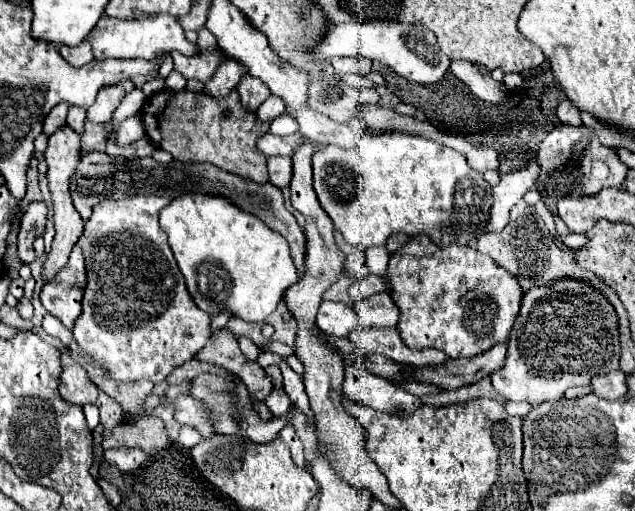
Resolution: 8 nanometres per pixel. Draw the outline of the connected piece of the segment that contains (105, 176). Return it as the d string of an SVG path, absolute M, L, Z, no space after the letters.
M90 152L78 162L78 168L70 178L70 192L82 220L88 220L92 214L92 208L108 198L128 198L136 194L158 194L158 196L170 196L170 198L176 198L180 194L222 196L230 200L232 204L236 204L238 208L242 208L244 212L250 212L256 218L260 218L268 228L280 232L288 240L290 254L294 258L298 272L302 272L302 252L304 252L306 238L296 218L286 210L280 188L274 186L272 182L258 184L246 178L240 178L236 174L224 172L214 164L188 164L188 162L176 162L176 160L172 160L170 164L160 164L152 158L126 160L126 158L108 156L106 152Z

